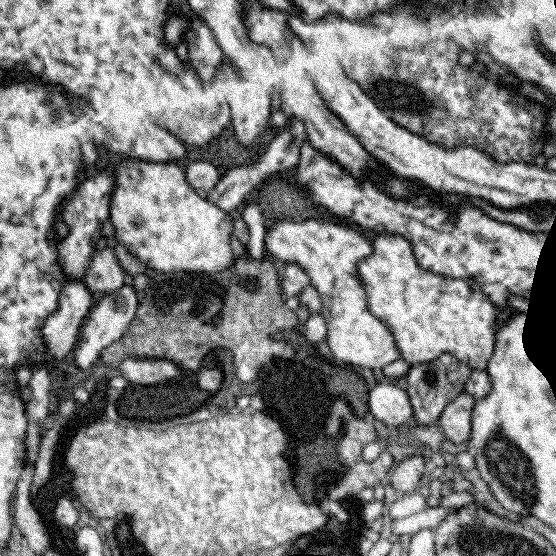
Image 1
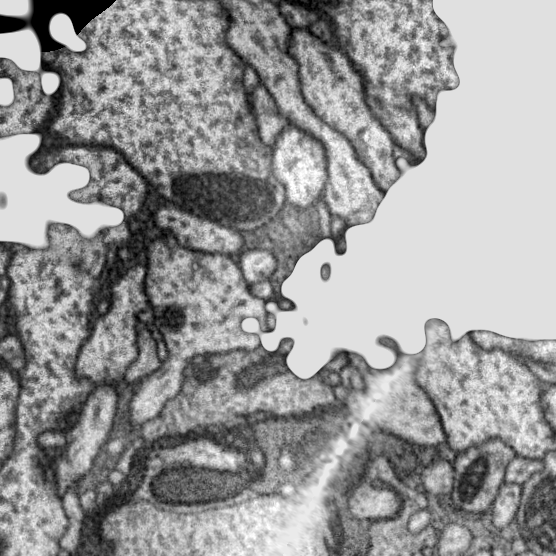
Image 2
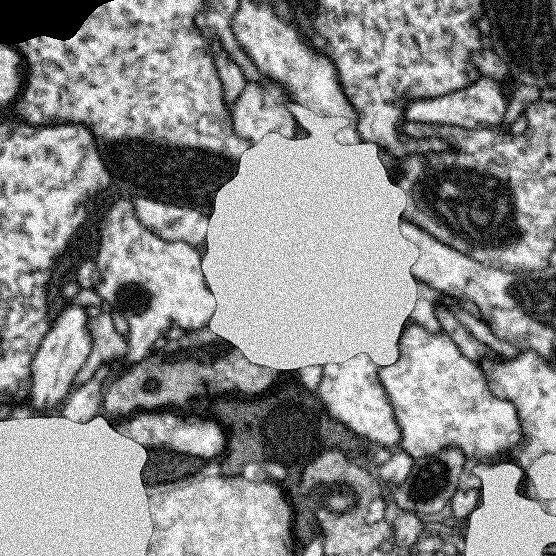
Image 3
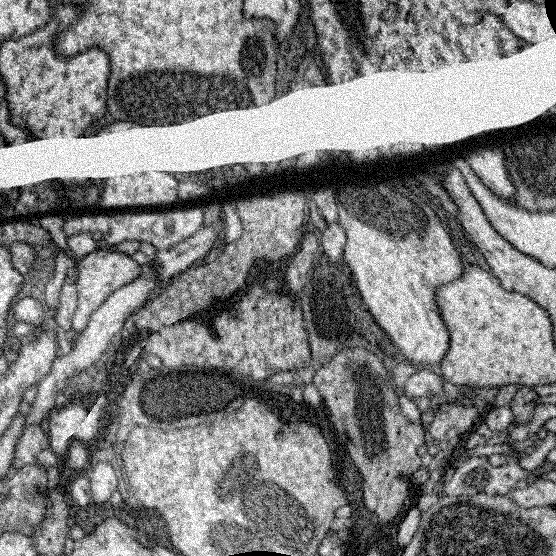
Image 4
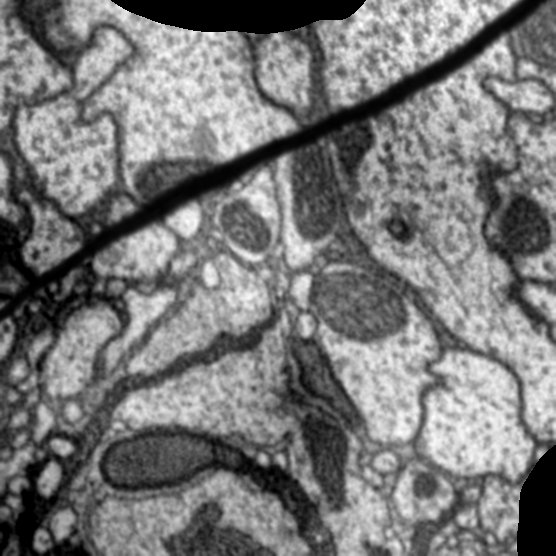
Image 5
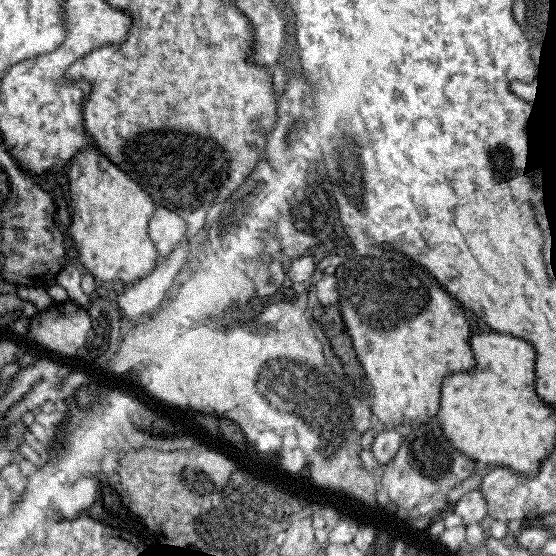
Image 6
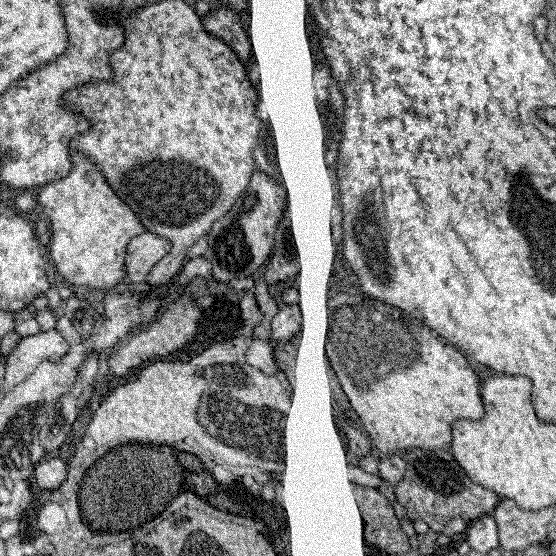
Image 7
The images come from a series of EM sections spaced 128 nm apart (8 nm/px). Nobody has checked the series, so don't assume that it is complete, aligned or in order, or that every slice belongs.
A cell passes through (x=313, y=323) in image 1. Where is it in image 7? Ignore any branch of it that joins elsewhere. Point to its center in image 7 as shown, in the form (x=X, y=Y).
(x=287, y=322)

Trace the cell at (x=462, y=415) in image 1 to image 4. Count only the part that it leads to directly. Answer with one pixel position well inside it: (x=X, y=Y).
(x=500, y=419)

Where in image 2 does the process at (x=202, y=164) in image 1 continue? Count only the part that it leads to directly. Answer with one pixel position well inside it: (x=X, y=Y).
(x=257, y=266)

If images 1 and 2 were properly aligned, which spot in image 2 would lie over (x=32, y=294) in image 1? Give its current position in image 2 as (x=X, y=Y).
(x=74, y=374)

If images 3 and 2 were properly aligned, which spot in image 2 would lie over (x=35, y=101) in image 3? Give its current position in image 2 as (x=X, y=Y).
(x=74, y=118)

